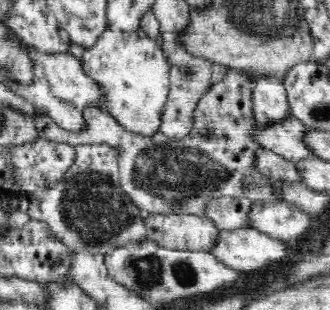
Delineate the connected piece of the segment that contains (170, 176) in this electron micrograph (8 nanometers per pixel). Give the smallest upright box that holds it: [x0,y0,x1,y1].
[34,69,285,215]

